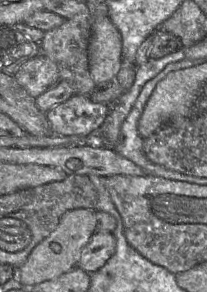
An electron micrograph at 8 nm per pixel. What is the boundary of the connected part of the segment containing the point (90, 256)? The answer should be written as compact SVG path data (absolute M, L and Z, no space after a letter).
M95 232L82 248L76 267L93 274L102 268L116 249L116 239L110 232Z

